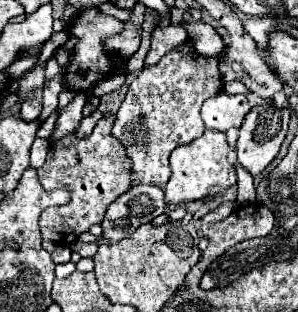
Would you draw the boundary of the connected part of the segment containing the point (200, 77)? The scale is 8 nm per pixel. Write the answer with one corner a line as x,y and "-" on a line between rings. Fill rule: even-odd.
182,45
166,53
158,65
144,67
130,83
124,103
116,115
112,135
126,147
128,157
134,161
134,185
166,185
170,179
168,157
172,149
188,145
204,133
200,117
202,103
222,91
218,71
220,55
204,57
196,51
182,53

